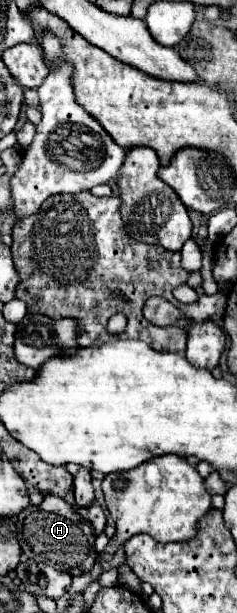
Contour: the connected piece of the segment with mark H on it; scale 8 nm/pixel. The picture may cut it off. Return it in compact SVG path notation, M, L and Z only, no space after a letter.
M46 495L42 505L32 505L28 507L28 511L24 509L16 517L16 529L22 553L30 559L50 563L70 575L88 573L96 563L98 553L94 551L94 529L78 515L78 511L70 503L66 503L58 495Z

